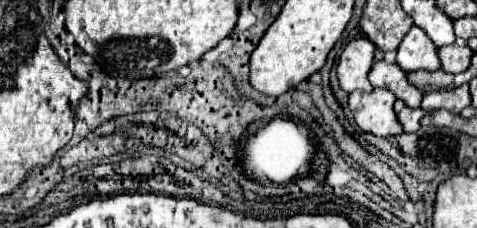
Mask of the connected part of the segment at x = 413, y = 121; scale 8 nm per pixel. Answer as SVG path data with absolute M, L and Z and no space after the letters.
M395 102L395 114L397 114L397 120L399 124L403 126L403 132L415 132L419 130L419 120L427 114L425 110L413 110L413 108L407 108L403 102Z

